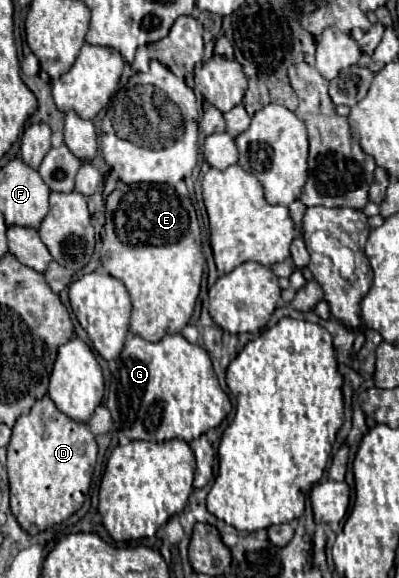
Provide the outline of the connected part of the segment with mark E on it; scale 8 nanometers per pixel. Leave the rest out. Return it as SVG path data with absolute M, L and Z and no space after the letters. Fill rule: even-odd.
M117 183L117 189L107 197L107 223L101 239L101 263L105 271L125 283L133 301L131 331L147 341L161 341L167 333L181 333L193 315L205 267L201 229L189 197L177 195L175 189L165 183Z

